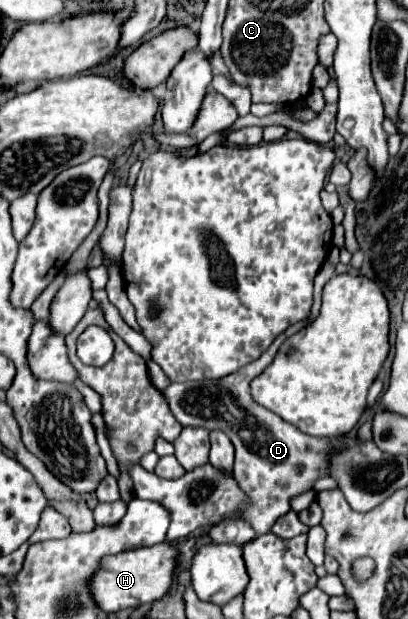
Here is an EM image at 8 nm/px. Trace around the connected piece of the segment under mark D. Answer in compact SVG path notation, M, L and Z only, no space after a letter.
M328 261L322 265L322 268L314 278L313 305L308 318L288 327L258 360L220 380L202 380L202 382L184 382L184 384L176 382L164 390L170 410L174 412L174 416L182 426L206 428L210 432L222 430L232 440L236 448L234 480L238 482L240 490L248 496L248 504L244 506L242 512L238 512L236 516L224 516L224 520L234 520L234 518L244 520L256 530L256 534L270 532L276 518L290 510L290 498L310 490L318 478L326 476L326 472L322 472L322 452L324 452L324 442L328 438L320 440L298 432L296 426L284 422L274 412L268 412L266 408L256 404L250 396L250 380L258 376L272 362L278 348L288 336L297 333L309 321L317 318L324 284L334 274L334 267Z

